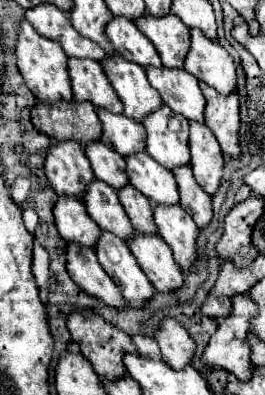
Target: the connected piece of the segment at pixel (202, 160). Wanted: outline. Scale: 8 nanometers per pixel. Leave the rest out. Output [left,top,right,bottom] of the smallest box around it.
[190,121,222,195]

